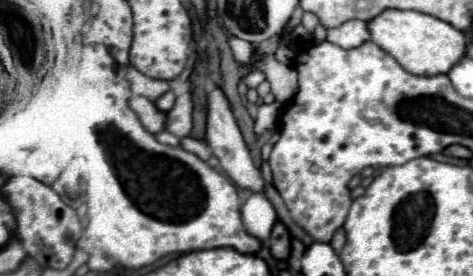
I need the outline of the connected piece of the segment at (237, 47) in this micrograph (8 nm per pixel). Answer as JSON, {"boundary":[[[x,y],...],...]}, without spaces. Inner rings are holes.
{"boundary":[[[230,39],[230,47],[232,47],[232,53],[238,63],[250,63],[250,57],[252,57],[250,43],[242,43],[242,39]]]}

